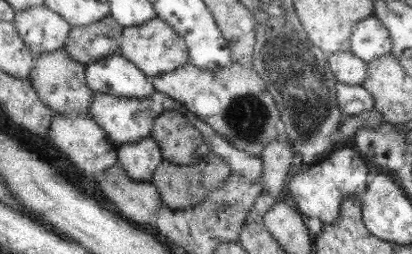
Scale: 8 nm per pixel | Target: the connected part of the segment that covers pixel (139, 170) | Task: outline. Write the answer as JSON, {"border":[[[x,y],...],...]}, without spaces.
{"border":[[[150,136],[140,142],[117,146],[117,164],[136,182],[151,182],[162,162],[160,147]]]}

